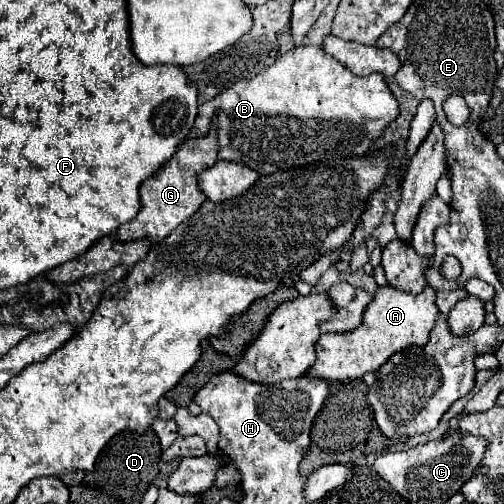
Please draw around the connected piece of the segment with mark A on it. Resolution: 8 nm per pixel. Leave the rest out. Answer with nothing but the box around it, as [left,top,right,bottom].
[306,286,438,382]

